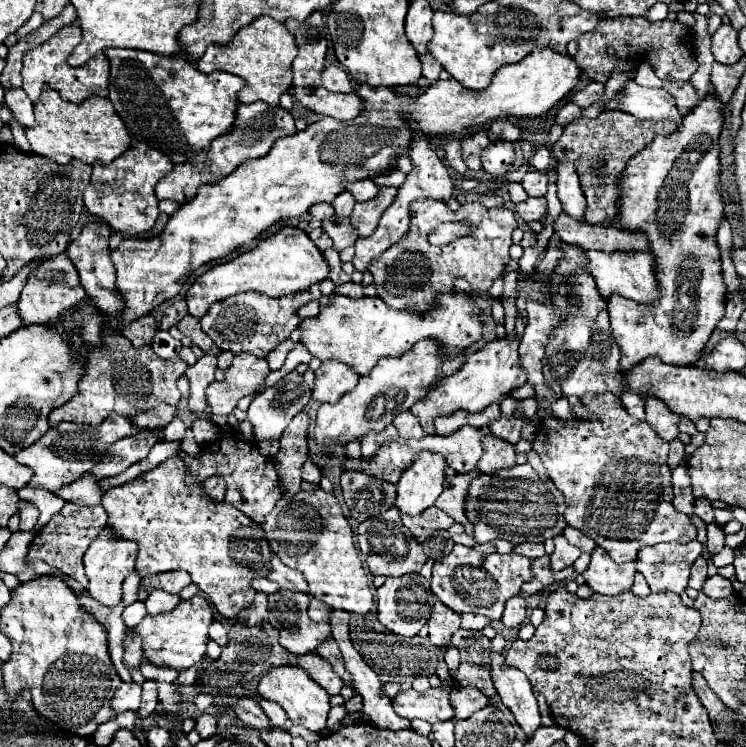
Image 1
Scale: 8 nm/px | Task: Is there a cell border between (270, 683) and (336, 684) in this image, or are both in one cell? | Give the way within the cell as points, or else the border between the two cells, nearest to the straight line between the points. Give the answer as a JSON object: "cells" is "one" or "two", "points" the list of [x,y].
{"cells":"two","points":[[295,665],[301,667],[304,671],[306,671],[306,673],[316,683],[318,683],[320,687],[323,687],[329,696],[331,696]]}

